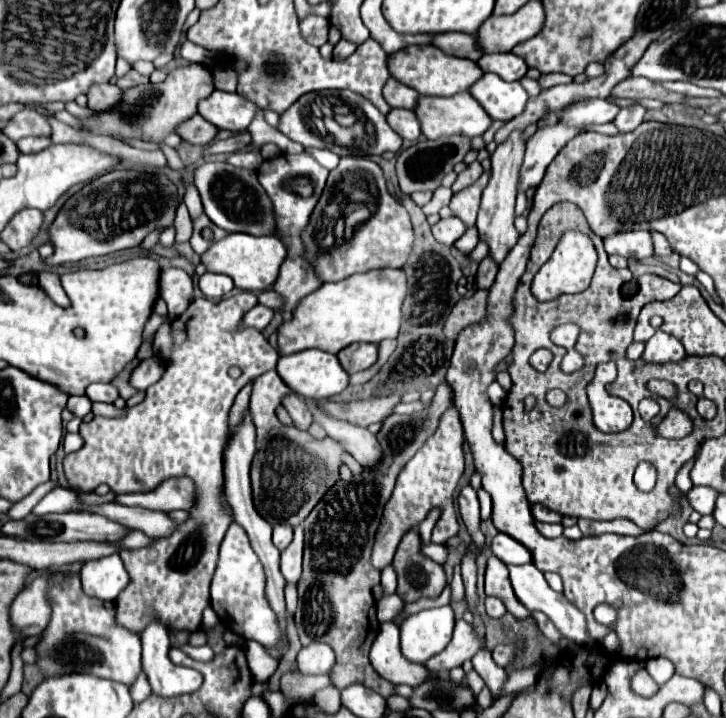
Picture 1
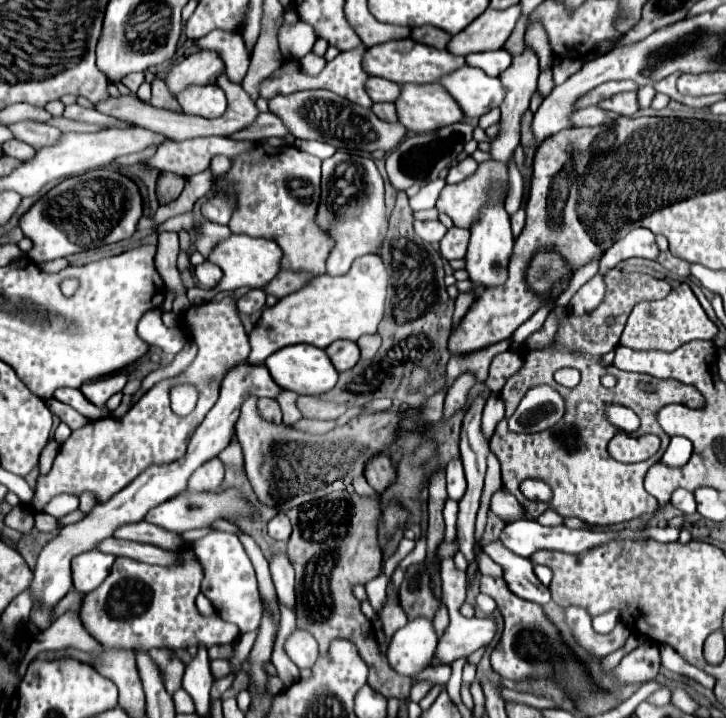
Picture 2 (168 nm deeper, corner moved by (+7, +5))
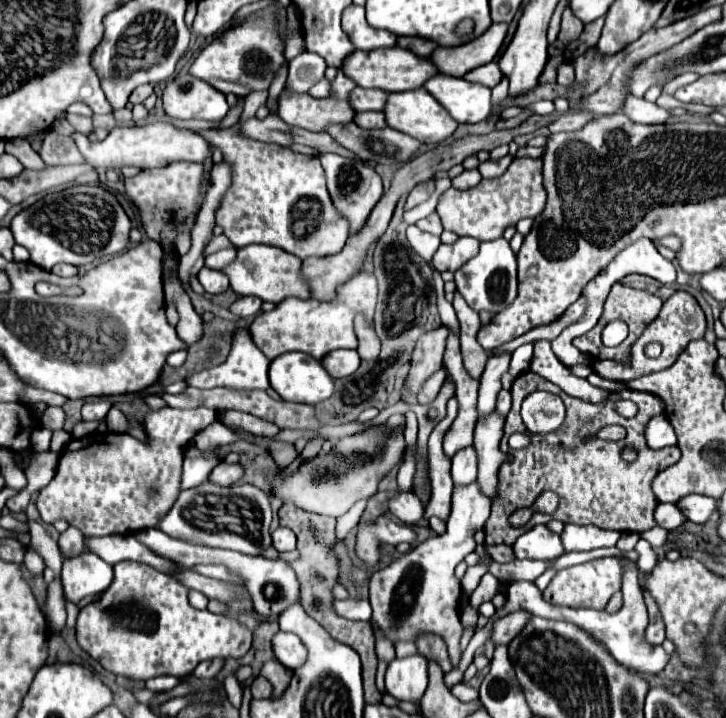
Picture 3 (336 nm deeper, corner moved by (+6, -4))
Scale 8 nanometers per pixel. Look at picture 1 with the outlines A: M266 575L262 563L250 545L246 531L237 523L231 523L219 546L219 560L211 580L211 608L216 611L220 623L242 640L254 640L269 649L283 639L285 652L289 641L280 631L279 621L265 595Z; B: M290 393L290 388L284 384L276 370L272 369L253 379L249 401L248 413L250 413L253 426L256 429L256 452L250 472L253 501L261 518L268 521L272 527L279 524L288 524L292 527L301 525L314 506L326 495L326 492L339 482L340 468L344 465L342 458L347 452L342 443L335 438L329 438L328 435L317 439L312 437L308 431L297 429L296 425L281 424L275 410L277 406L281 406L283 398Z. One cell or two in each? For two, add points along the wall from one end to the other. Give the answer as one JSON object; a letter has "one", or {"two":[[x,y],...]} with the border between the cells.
{"A":"one","B":"one"}

